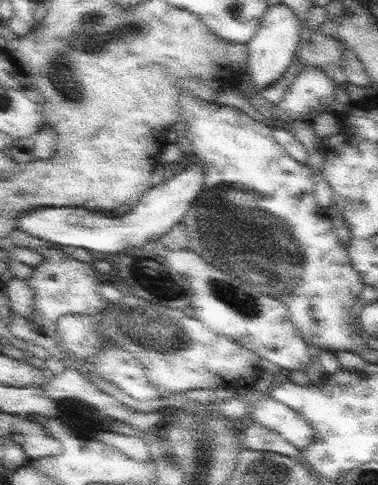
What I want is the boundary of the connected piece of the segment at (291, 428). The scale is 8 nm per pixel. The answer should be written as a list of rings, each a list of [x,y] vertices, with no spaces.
[[[273,397],[254,404],[246,419],[279,432],[302,451],[307,450],[315,437],[314,427],[310,421]]]

